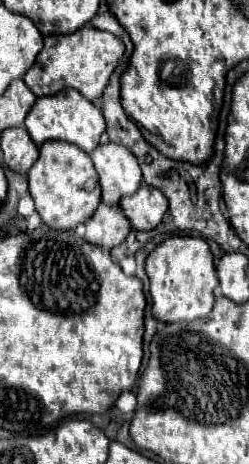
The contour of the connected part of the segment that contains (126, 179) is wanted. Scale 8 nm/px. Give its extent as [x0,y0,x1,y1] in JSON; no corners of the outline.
[91,142,143,204]

